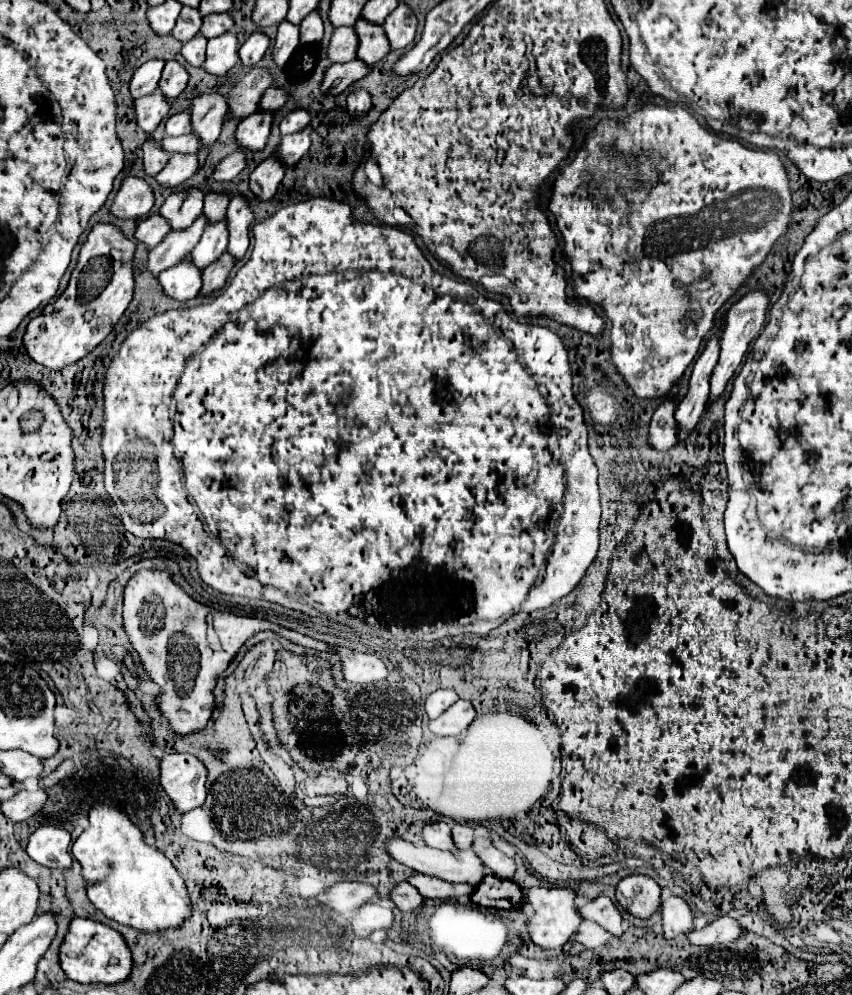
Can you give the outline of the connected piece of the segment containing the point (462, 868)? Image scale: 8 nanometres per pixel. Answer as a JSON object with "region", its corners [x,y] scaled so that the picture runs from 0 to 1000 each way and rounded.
{"region":[[[458,842],[451,846],[451,854],[455,856],[455,860],[479,872],[484,872],[491,878],[502,878],[502,880],[512,880],[519,882],[523,886],[545,886],[552,890],[559,890],[559,886],[563,886],[568,882],[568,870],[563,868],[563,862],[549,854],[549,856],[540,856],[540,854],[512,854],[512,852],[502,852],[502,850],[486,850],[484,846],[477,846],[472,842]]]}

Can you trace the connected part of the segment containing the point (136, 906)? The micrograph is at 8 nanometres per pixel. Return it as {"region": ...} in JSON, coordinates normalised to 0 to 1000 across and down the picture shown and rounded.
{"region":[[[113,808],[106,814],[106,832],[87,846],[85,858],[96,870],[106,907],[124,923],[171,939],[214,933],[223,925],[225,913],[216,884],[185,852],[169,848],[167,836],[141,814]]]}

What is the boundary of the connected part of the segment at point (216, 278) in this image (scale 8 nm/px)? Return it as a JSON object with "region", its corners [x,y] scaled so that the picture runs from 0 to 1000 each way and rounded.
{"region":[[[263,255],[258,257],[258,261],[254,261],[254,265],[246,265],[244,269],[239,269],[237,275],[237,289],[235,289],[235,297],[246,297],[254,291],[258,291],[265,285],[265,279],[270,275],[270,271],[275,269],[275,261]]]}

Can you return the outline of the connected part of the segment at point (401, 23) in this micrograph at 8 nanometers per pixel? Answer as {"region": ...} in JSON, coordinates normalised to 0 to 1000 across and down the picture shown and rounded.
{"region":[[[467,4],[467,8],[462,8],[460,14],[455,14],[455,18],[448,24],[451,34],[458,42],[458,50],[477,48],[486,40],[488,24],[491,20],[484,14],[484,10],[477,4]]]}

